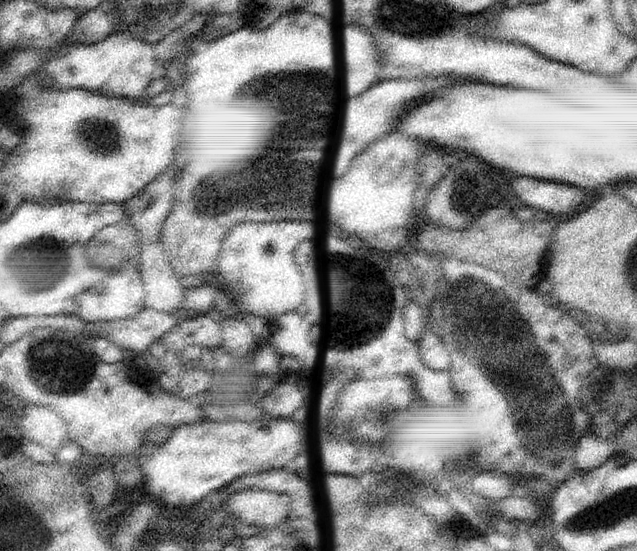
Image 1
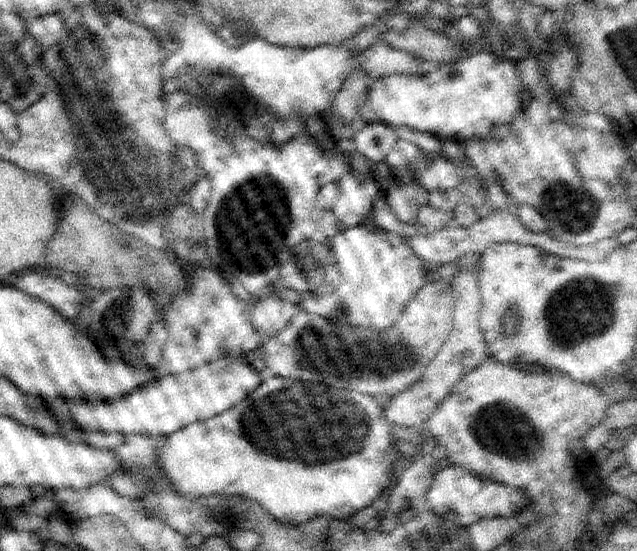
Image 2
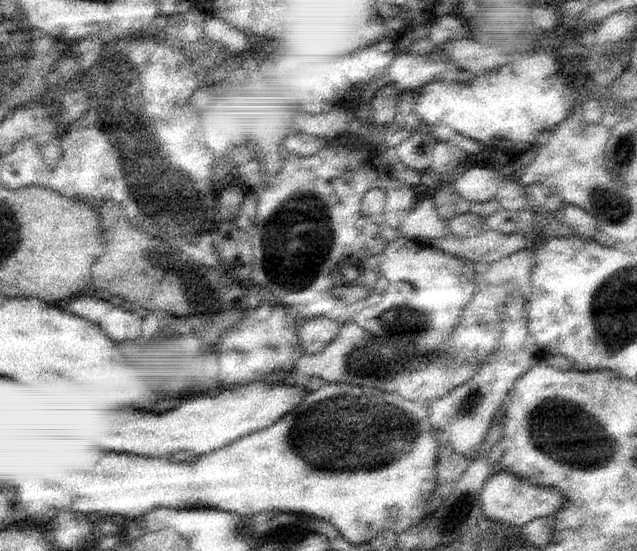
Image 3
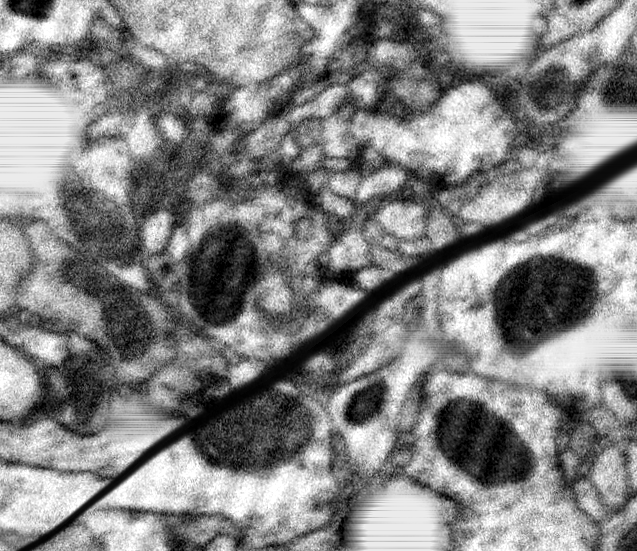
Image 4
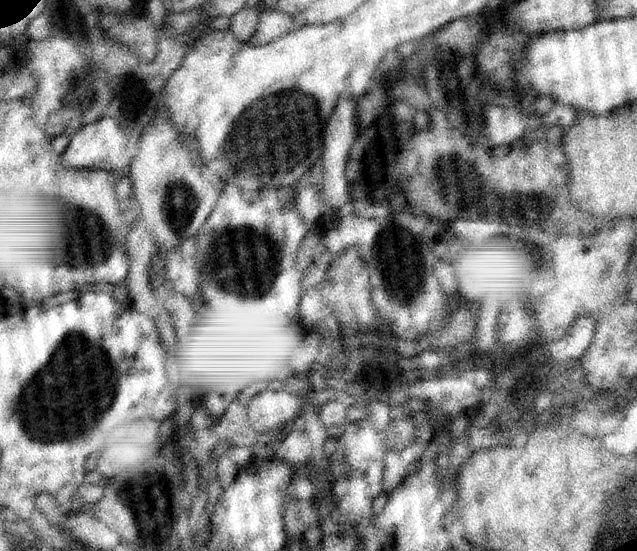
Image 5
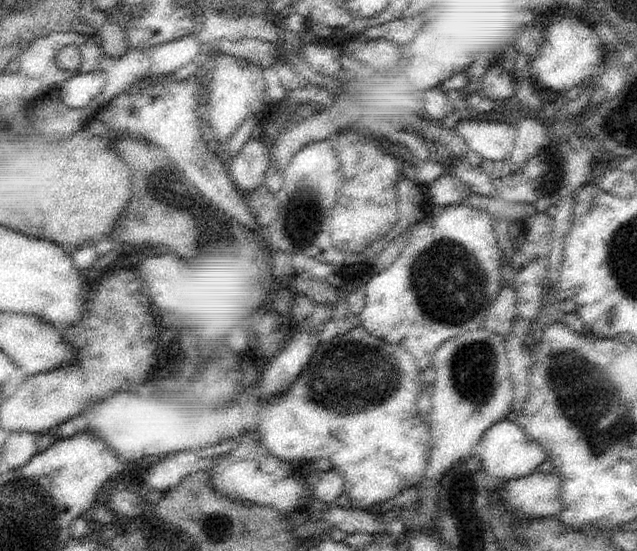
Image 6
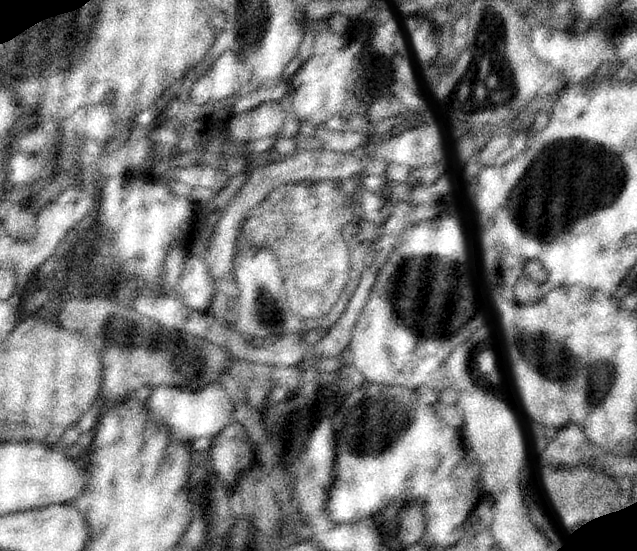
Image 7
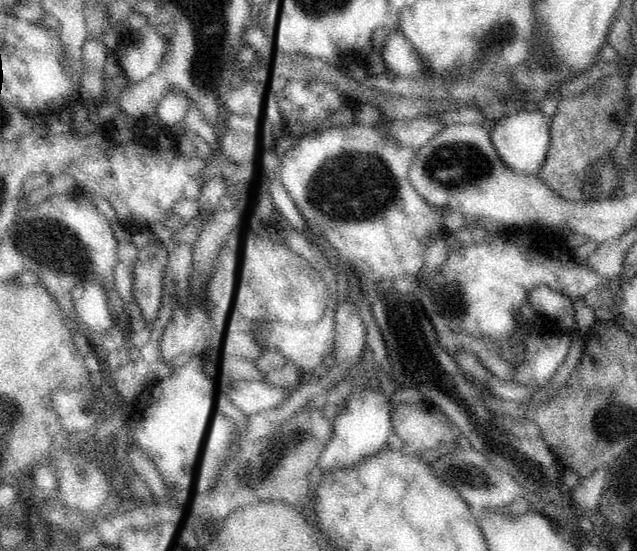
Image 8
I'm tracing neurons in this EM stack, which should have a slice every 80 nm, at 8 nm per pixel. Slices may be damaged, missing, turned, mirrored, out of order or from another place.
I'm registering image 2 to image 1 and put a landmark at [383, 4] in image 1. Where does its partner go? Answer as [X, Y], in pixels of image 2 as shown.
[165, 506]

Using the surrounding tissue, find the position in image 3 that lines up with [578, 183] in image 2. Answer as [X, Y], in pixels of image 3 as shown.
[618, 180]

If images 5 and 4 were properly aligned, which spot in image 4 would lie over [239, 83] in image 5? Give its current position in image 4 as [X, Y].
[256, 491]

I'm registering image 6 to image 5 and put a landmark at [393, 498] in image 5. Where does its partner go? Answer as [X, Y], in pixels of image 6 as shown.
[425, 2]

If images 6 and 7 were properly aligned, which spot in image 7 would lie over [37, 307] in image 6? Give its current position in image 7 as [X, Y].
[53, 499]

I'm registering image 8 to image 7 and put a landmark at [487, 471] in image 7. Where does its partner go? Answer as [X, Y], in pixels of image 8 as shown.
[541, 223]

